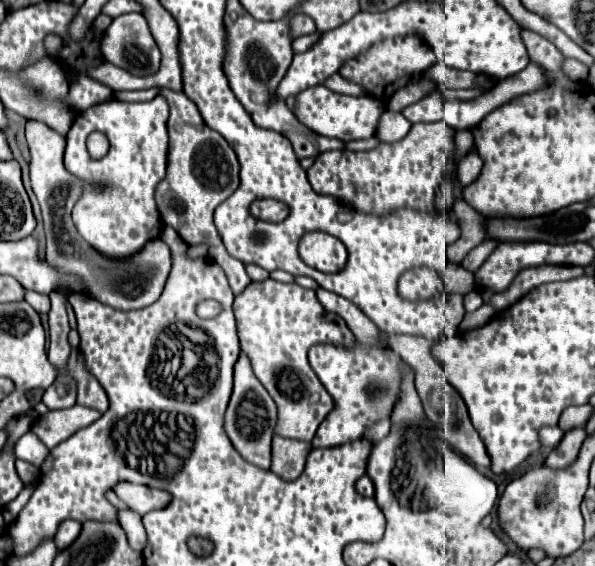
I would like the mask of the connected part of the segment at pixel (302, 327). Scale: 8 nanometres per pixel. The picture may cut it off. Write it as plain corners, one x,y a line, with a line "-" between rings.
272,278
250,282
244,292
234,298
234,316
240,336
240,348
250,358
252,370
278,406
276,434
296,440
312,440
320,422
334,408
332,396
326,392
316,372
308,364
308,350
314,344
352,344
354,334
344,332
338,318
328,314
314,290
298,284
282,284

